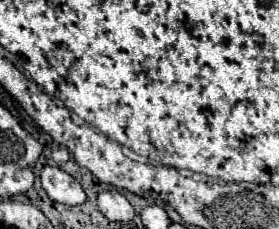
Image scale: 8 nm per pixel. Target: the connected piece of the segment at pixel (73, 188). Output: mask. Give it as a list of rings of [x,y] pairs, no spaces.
[[[57,166],[43,168],[41,186],[53,202],[67,204],[67,206],[77,206],[85,202],[85,192],[81,190],[81,184]]]

